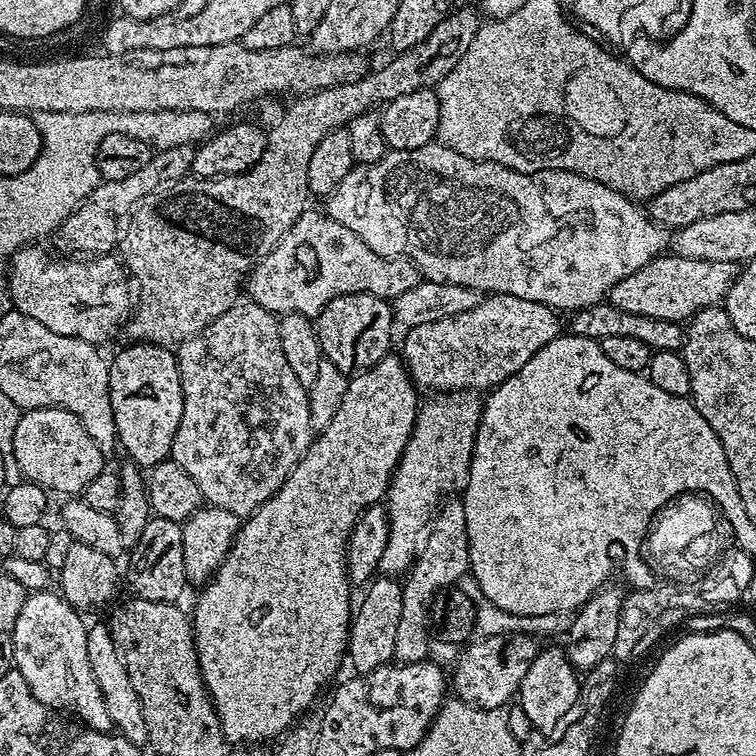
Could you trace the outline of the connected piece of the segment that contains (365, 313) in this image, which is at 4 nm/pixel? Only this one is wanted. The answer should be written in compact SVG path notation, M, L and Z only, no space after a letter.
M346 294L330 301L315 317L316 333L320 343L320 354L329 360L346 377L364 372L374 366L383 356L389 355L392 344L394 317L392 306L383 296L366 294Z

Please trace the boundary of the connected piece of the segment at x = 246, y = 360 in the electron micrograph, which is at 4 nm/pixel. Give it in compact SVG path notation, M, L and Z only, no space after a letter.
M237 302L226 314L214 318L210 326L203 328L197 336L192 336L179 345L176 352L176 365L180 371L180 381L182 382L182 422L178 422L178 434L174 434L174 446L172 447L171 460L178 462L190 478L194 478L198 490L202 490L205 501L214 507L221 507L230 513L247 518L253 512L257 512L279 488L286 482L286 478L298 466L298 462L306 454L306 450L314 439L314 431L310 418L310 402L308 401L308 389L298 382L294 370L290 370L290 365L286 362L286 353L282 351L282 334L280 333L280 322L275 312L268 312L262 306L251 302Z

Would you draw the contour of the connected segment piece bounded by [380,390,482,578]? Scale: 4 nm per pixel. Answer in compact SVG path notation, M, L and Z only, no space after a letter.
M475 391L445 392L433 395L419 405L412 437L388 484L386 507L390 522L390 538L386 554L382 554L380 572L393 578L407 573L420 550L422 537L432 523L442 501L453 494L463 493L476 432L480 429L482 400Z

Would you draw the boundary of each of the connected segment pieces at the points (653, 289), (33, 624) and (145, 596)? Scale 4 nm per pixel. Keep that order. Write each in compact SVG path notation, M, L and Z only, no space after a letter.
M661 254L642 266L642 270L634 270L630 278L622 278L622 282L612 287L610 303L618 310L627 310L629 314L687 322L697 312L723 305L724 297L737 275L737 265L730 262L708 262L675 254Z
M49 590L25 595L24 605L10 633L14 642L14 658L16 659L14 668L22 674L22 678L26 678L26 686L30 686L38 702L63 710L65 713L74 714L75 719L88 728L99 732L112 732L114 725L110 718L110 710L106 710L102 690L98 690L98 682L94 682L94 670L90 670L90 658L86 658L89 625L84 624L80 616L83 615L69 605L59 591Z
M153 515L149 519L146 530L142 530L142 538L138 538L138 542L130 550L128 560L128 576L126 572L126 584L133 588L135 599L149 600L150 602L166 602L167 604L175 604L181 598L184 588L186 588L186 572L183 569L183 530L181 525L170 522L166 518Z

